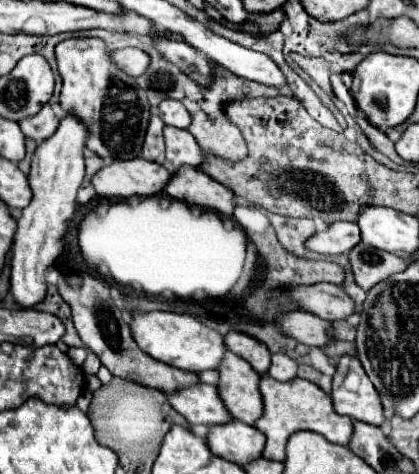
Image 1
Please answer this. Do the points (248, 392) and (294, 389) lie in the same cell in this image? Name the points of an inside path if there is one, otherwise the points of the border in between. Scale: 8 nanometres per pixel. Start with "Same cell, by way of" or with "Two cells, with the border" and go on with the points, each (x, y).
Two cells, with the border (255, 425), (255, 422), (257, 422), (257, 420), (259, 420), (259, 418), (261, 418), (261, 416), (263, 415), (263, 401), (258, 387), (260, 376)

